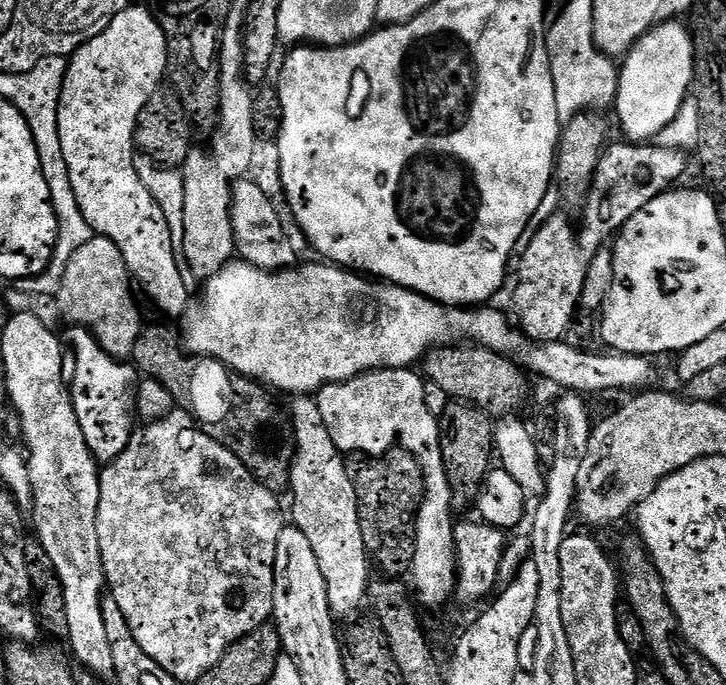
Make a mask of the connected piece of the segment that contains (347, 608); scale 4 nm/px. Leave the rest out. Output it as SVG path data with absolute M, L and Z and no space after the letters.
M300 394L293 400L296 401L292 404L292 416L290 412L290 432L294 437L294 455L288 474L292 492L290 520L306 534L314 549L314 558L318 558L322 578L328 583L332 615L352 616L363 606L364 596L366 600L370 592L370 553L362 538L360 503L352 481L353 473L344 465L345 453L334 446L334 438L330 438L330 430L326 430L326 422L322 422L322 410L318 410L315 399Z

